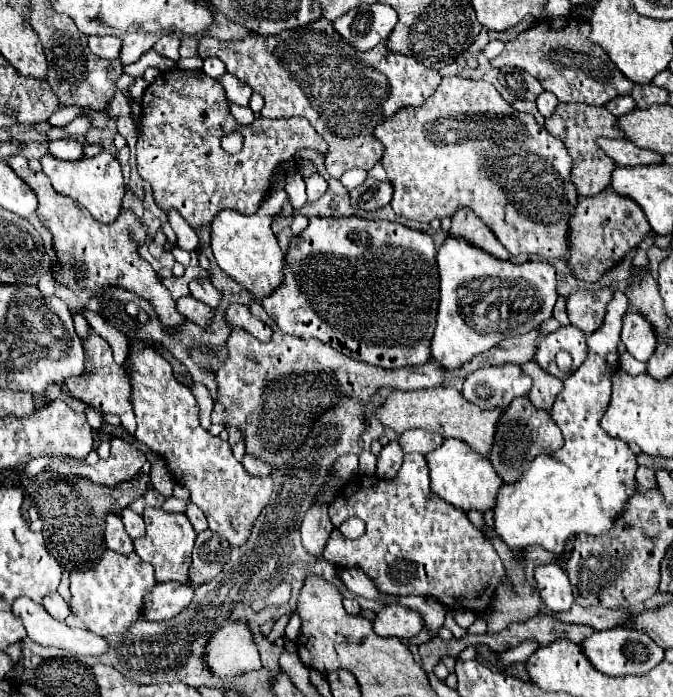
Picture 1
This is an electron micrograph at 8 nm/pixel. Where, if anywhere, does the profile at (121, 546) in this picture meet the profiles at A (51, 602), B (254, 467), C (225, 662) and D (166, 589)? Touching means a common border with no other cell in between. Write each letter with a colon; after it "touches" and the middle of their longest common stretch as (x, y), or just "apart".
A: apart
B: apart
C: apart
D: apart

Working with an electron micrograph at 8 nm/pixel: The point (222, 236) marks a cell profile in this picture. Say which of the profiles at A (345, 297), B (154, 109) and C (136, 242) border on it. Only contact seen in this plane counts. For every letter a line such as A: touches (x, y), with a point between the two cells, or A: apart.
A: touches (282, 277)
B: touches (239, 211)
C: apart

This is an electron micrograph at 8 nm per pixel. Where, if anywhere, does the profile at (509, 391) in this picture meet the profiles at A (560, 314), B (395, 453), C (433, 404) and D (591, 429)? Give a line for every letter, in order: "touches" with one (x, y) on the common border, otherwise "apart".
A: apart
B: apart
C: touches (478, 405)
D: apart

